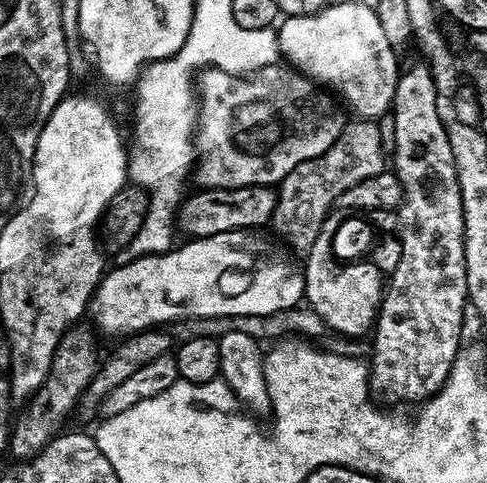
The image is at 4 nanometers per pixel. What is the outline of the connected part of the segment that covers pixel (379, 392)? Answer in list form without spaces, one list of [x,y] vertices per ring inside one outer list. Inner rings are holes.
[[[417,60],[414,66],[409,66],[406,70],[404,67],[400,71],[391,107],[391,125],[395,136],[391,166],[401,182],[403,195],[399,207],[403,257],[399,259],[399,268],[388,275],[383,290],[381,308],[377,311],[375,329],[371,334],[373,362],[368,363],[369,392],[381,404],[420,404],[438,394],[455,364],[457,351],[463,345],[461,325],[465,322],[465,306],[467,310],[469,302],[463,200],[459,196],[459,180],[455,176],[455,156],[451,156],[451,144],[439,116],[437,100],[435,80],[424,61]]]

